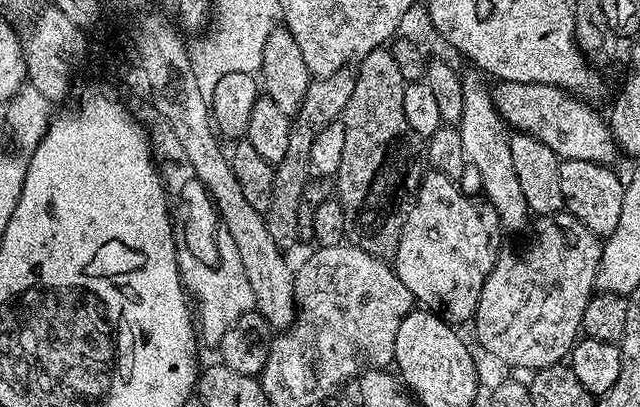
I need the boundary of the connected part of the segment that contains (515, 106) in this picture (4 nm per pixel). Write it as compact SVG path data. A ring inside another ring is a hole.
M498 80L493 83L492 93L494 95L494 109L502 117L503 123L511 131L532 136L536 140L540 140L540 144L548 144L548 148L552 148L552 152L558 159L592 160L601 166L613 167L614 161L620 158L620 151L610 131L609 121L603 115L601 118L586 103L586 100L571 94L569 90L561 90L559 86L549 86L539 82L504 82Z

